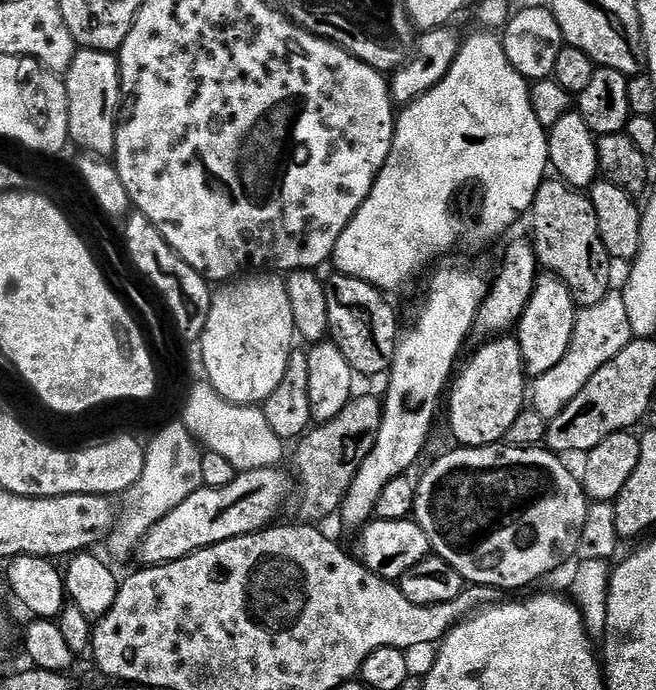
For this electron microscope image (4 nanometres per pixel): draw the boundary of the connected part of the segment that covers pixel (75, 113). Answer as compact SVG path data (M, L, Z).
M80 48L63 82L68 91L68 135L71 143L97 158L115 157L116 125L122 112L119 59L110 52Z

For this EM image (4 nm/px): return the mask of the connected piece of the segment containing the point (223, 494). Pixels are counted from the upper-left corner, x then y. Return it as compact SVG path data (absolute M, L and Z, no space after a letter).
M280 466L250 469L237 474L234 482L230 482L230 486L222 486L221 488L200 487L194 494L190 494L190 498L186 498L186 502L174 506L174 510L170 510L170 514L166 514L166 518L158 521L144 535L144 540L138 549L138 557L140 556L141 560L139 563L144 566L169 564L178 558L186 558L192 552L214 546L218 542L226 542L230 538L238 538L251 532L261 532L262 529L269 527L275 521L272 519L279 514L280 507L287 502L288 495L291 492L293 495L294 492L293 481L292 484L288 481L288 476L282 469L283 467Z

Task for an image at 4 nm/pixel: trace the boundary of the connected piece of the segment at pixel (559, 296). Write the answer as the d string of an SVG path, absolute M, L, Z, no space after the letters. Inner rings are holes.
M537 275L536 289L518 325L524 370L529 377L537 378L546 374L566 356L567 348L571 344L571 335L574 334L577 311L578 306L570 290L557 276Z

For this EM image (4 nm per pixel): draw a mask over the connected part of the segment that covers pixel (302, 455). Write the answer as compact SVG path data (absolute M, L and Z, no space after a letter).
M356 394L342 410L339 420L316 424L299 441L301 444L296 452L296 472L300 475L298 496L300 492L300 500L304 503L300 512L305 516L301 516L305 521L316 522L319 516L339 513L340 504L346 498L362 462L370 450L374 450L383 417L383 403L376 402L372 408L370 397Z

